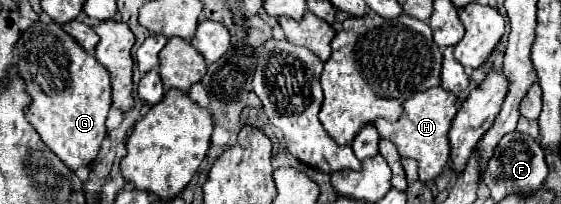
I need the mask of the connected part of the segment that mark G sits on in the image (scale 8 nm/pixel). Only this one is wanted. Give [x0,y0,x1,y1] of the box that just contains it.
[17,22,111,170]

